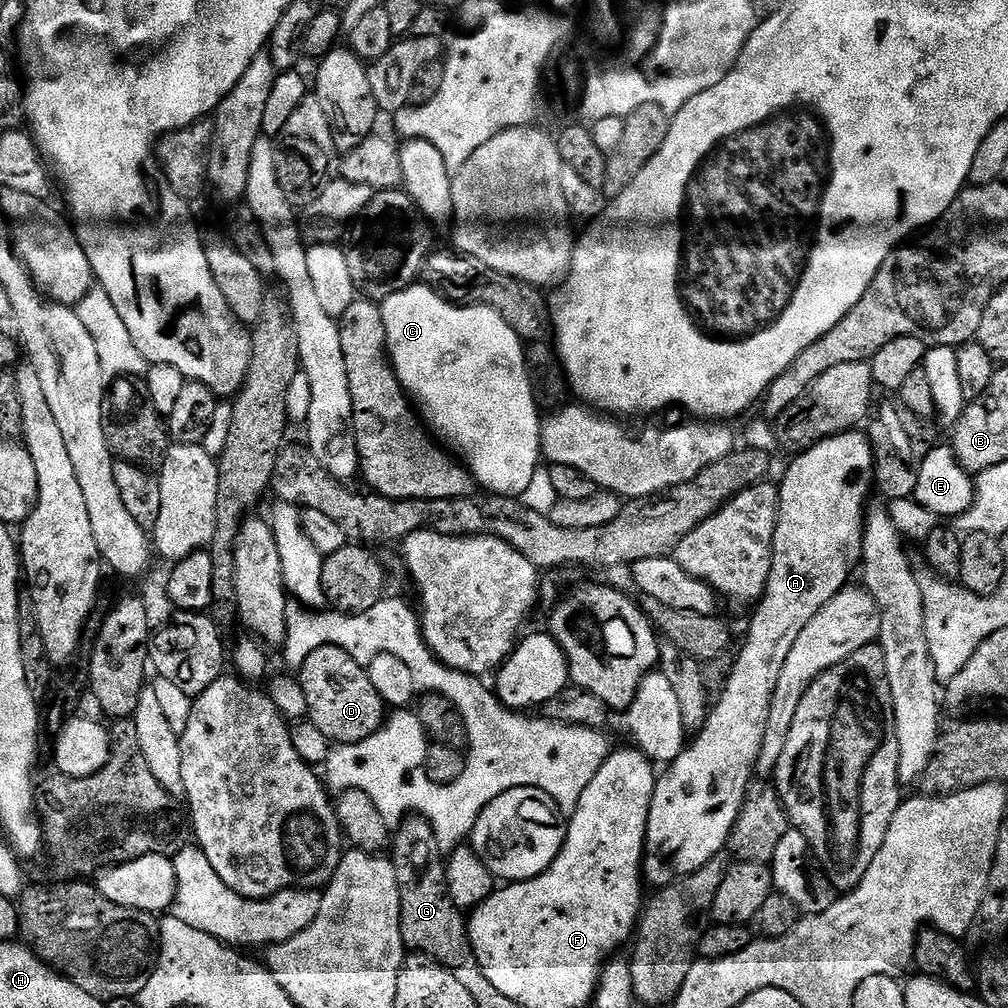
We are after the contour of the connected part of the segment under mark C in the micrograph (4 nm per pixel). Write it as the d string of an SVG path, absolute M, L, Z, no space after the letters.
M417 282L386 298L380 309L382 322L386 322L388 358L392 368L431 435L453 457L462 461L481 489L497 496L523 497L523 492L536 480L536 467L542 464L542 415L536 409L538 397L525 360L525 341L506 326L502 314L490 310L485 304L453 304L435 287L424 282Z

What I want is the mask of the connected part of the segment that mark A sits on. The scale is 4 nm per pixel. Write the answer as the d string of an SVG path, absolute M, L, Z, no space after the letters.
M853 430L851 432L843 432L837 436L831 436L826 440L820 440L814 447L808 448L807 451L799 453L795 457L796 460L784 472L784 481L779 481L778 491L780 493L780 515L776 518L776 533L774 534L774 542L772 543L772 565L770 566L770 574L766 582L766 590L764 595L760 597L755 605L756 613L752 616L752 621L748 624L748 637L744 640L744 645L740 648L740 657L736 660L736 665L732 668L732 673L728 676L728 681L724 684L724 693L720 697L715 697L714 703L711 705L708 713L708 721L704 727L695 735L693 740L696 740L685 747L682 755L675 760L667 769L668 772L659 777L656 781L656 789L652 795L652 805L650 806L650 814L648 815L648 838L644 845L644 867L643 875L646 877L649 885L656 884L657 889L666 888L670 884L676 883L682 876L689 876L698 870L702 870L702 866L706 866L706 862L710 862L714 857L721 855L727 849L728 839L732 833L734 822L740 813L740 807L744 805L744 795L748 793L748 785L753 783L754 773L756 772L756 763L760 757L762 744L766 738L767 719L770 718L770 702L774 698L774 686L778 686L778 678L782 674L782 666L786 666L786 658L790 655L790 649L794 646L794 642L798 639L798 634L802 634L804 627L810 623L810 618L814 618L814 614L818 614L818 610L822 610L822 606L826 606L826 602L830 602L830 598L834 598L834 594L838 594L843 588L849 587L852 576L852 571L857 571L858 565L861 563L864 555L864 521L866 519L866 509L868 504L868 491L873 491L874 488L874 444L870 439L867 440L863 436L863 431Z

